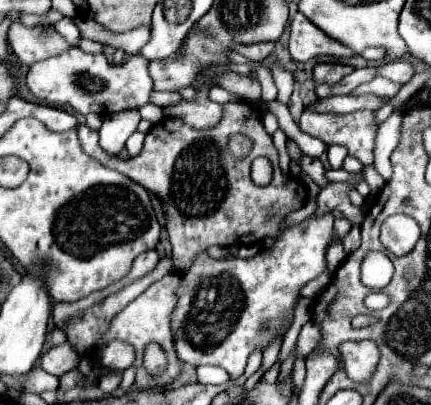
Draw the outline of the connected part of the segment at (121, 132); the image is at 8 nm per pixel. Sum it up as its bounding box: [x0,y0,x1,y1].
[99,110,140,156]

